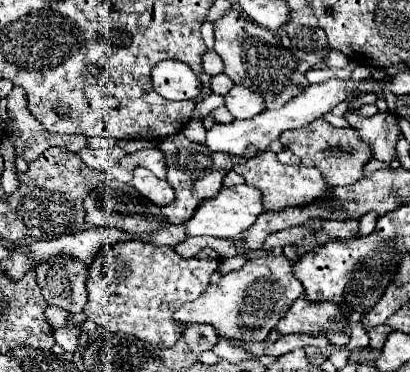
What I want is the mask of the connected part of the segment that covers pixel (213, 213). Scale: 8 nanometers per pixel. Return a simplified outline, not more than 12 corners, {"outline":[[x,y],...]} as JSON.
{"outline":[[221,187],[185,221],[187,235],[233,239],[263,213],[259,189]]}

